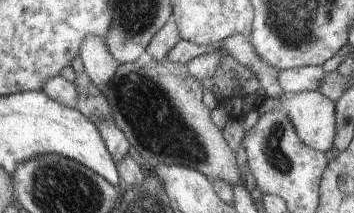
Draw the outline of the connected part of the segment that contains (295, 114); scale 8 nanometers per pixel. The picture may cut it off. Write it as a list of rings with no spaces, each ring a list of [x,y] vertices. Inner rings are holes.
[[[320,91],[283,92],[276,99],[266,98],[260,107],[260,112],[266,113],[272,109],[284,111],[284,115],[292,121],[296,134],[308,148],[320,153],[332,150],[335,139],[335,103],[327,99]]]

